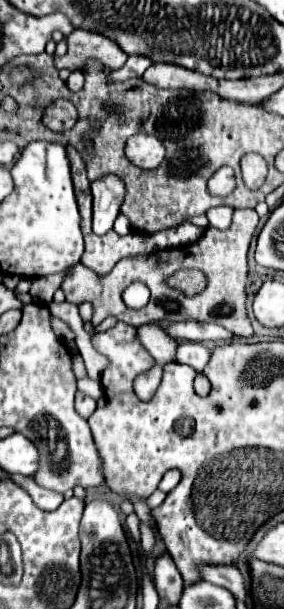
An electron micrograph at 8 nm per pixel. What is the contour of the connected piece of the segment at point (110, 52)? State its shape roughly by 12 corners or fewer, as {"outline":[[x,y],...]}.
{"outline":[[75,29],[57,69],[83,71],[89,59],[115,71],[127,55],[99,33]]}

